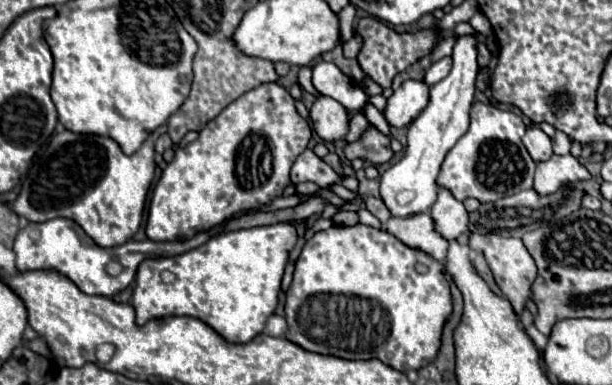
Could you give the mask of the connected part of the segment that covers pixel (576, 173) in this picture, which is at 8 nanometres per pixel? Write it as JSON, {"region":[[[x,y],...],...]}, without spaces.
{"region":[[[571,154],[551,156],[547,162],[537,164],[533,188],[539,194],[551,194],[551,192],[559,190],[563,184],[587,180],[587,176],[589,176],[589,172],[585,170],[585,166],[581,166],[579,160],[573,158]]]}

